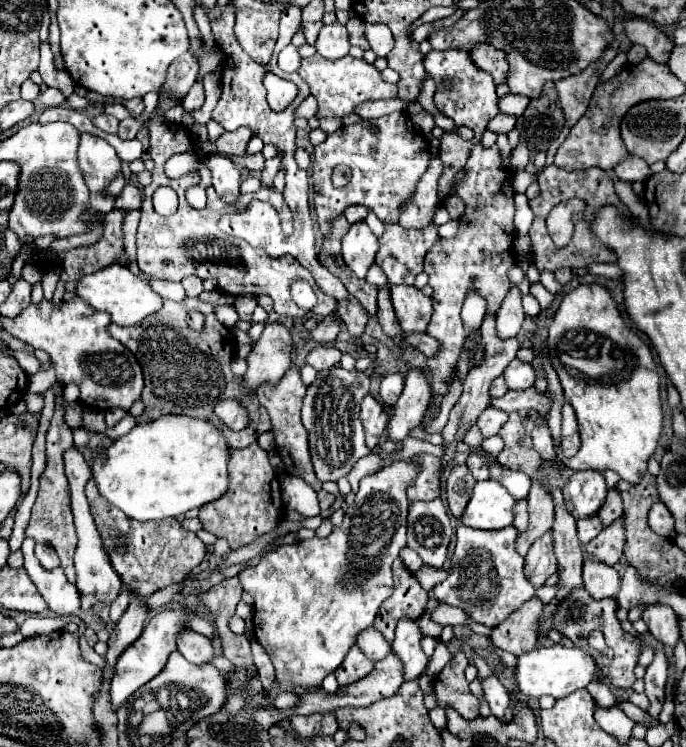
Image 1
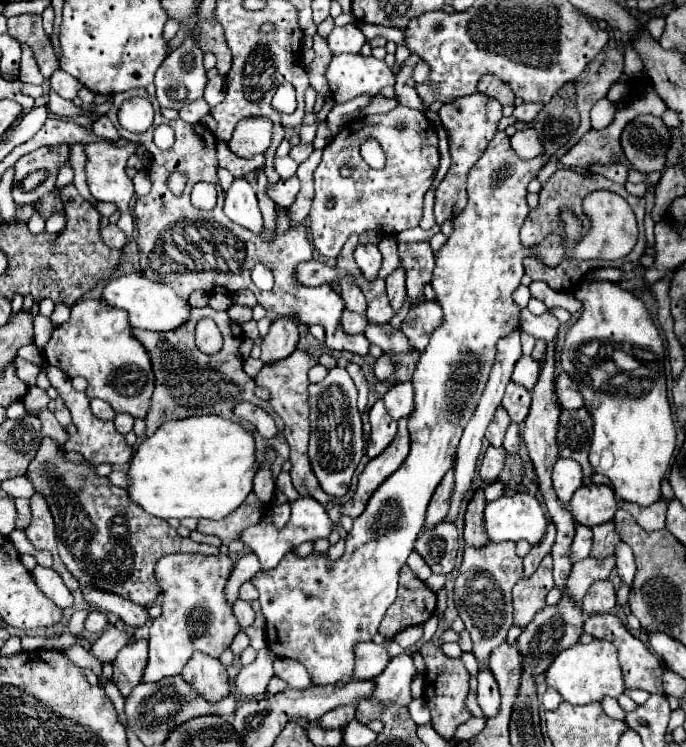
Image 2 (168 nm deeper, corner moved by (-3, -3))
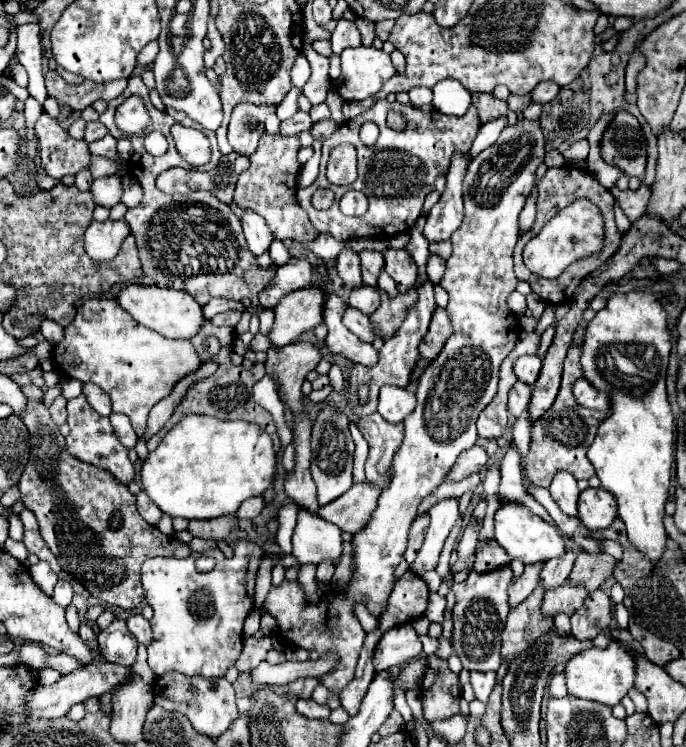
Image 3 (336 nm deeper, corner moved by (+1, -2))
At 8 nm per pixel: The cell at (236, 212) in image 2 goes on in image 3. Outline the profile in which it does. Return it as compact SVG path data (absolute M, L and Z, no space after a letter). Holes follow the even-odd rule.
M244 212L242 228L244 228L246 242L248 242L248 250L254 256L262 256L264 252L270 250L274 236L272 236L272 232L262 216L256 216L254 212Z

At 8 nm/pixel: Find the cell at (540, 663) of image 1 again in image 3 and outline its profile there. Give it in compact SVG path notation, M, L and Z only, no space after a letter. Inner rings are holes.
M612 642L606 650L600 648L590 648L588 652L582 652L574 656L566 664L566 682L568 682L568 694L584 700L594 700L606 706L616 706L620 700L634 688L634 678L636 678L636 660L632 650L620 642Z

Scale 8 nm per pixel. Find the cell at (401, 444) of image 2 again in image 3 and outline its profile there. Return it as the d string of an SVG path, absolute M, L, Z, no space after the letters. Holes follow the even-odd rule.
M368 482L354 484L346 494L316 510L316 516L336 524L342 532L358 532L366 526L372 512L378 506L380 488L372 488Z

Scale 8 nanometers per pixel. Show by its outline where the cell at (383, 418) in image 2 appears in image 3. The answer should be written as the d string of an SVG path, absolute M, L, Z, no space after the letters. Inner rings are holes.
M376 412L372 416L362 416L358 420L358 430L370 446L366 460L366 482L378 488L388 488L392 458L404 440L404 424L390 424Z

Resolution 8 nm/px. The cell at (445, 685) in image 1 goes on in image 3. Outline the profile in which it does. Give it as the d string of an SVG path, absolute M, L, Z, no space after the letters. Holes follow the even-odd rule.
M434 654L426 658L428 672L422 682L422 710L426 720L444 720L460 712L458 676Z

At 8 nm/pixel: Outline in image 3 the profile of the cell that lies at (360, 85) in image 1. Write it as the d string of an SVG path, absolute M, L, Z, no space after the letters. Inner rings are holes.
M374 46L346 48L340 58L342 74L334 82L334 88L346 102L374 96L382 84L396 74L390 56Z

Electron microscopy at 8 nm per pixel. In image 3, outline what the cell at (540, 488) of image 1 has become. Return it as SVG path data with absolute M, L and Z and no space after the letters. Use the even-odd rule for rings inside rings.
M530 564L526 566L520 578L512 578L512 588L508 588L510 608L516 608L520 602L524 602L534 592L534 588L538 586L538 574L542 566L544 564Z

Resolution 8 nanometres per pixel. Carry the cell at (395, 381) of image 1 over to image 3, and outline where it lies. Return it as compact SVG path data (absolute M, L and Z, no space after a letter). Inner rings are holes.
M384 386L380 390L380 402L378 402L378 412L382 414L384 420L398 424L402 422L408 414L414 412L416 406L416 396L408 392L406 388L396 388L396 386Z

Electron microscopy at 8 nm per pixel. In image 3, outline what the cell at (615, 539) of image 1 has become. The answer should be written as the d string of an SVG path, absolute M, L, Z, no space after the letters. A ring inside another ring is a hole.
M566 582L560 588L544 594L542 614L548 618L554 618L560 612L566 616L572 616L576 608L584 604L584 600L586 600L584 592L580 592L580 588L568 588L568 582Z

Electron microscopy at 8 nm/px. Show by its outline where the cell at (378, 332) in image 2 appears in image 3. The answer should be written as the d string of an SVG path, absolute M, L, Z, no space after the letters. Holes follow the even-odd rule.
M346 308L344 316L342 316L344 324L356 334L360 336L360 340L366 340L366 342L372 342L376 338L376 334L372 332L372 326L370 326L370 318L366 314L362 314L360 310L356 308Z

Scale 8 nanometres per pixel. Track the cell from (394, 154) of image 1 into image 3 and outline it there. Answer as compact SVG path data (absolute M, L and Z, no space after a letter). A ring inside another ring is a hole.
M386 98L376 100L370 110L344 122L330 138L324 140L322 158L320 158L320 174L314 184L310 184L304 190L298 190L300 206L308 212L314 228L318 228L320 234L328 232L338 242L346 242L350 238L364 238L364 236L374 236L374 238L392 236L392 232L394 232L392 228L396 228L400 232L408 230L420 218L424 198L434 190L434 180L442 174L448 174L450 160L456 152L466 154L472 148L478 128L480 128L480 120L478 120L478 110L474 106L468 110L466 116L456 120L454 116L444 116L436 110L424 112L424 110L416 110L410 106L402 106L398 102L388 102ZM390 110L404 116L404 120L406 120L404 130L394 130L388 126L386 116ZM368 120L380 128L380 136L372 148L366 148L364 144L360 144L360 136L358 136L360 126ZM342 142L350 142L358 150L358 180L352 186L330 186L330 182L326 180L328 154L334 146L338 146ZM318 188L328 188L334 192L334 204L328 210L316 210L312 206L312 194ZM348 190L360 190L366 194L370 206L364 216L348 218L340 212L338 202Z

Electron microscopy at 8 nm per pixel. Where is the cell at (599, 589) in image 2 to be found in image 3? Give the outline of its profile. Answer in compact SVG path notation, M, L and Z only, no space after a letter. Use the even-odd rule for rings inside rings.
M602 590L592 592L582 604L582 608L570 618L572 636L578 640L592 640L600 632L608 630L612 620L612 602Z

